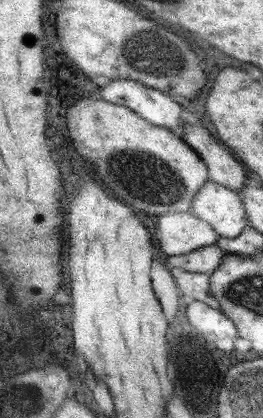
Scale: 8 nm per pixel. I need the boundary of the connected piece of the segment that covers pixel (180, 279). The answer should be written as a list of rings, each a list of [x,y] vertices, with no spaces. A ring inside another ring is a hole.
[[[170,266],[171,273],[181,293],[188,299],[206,303],[215,309],[220,309],[220,303],[212,296],[210,290],[210,275],[200,272],[186,272],[182,268]]]

